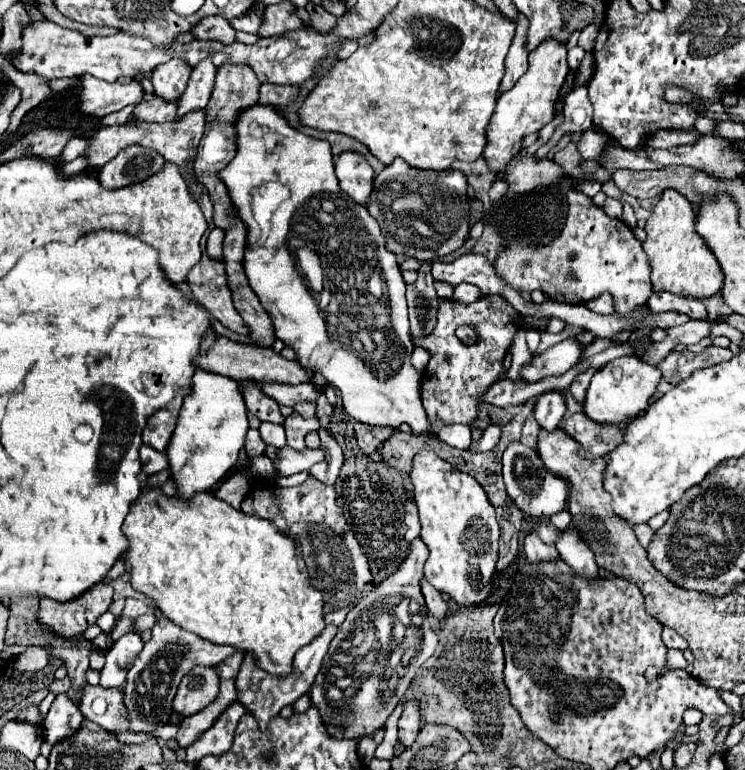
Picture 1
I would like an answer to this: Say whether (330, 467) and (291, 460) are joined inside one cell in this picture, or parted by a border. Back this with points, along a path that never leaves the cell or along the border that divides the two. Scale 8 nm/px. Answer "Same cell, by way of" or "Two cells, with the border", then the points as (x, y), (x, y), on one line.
Two cells, with the border (310, 472), (310, 469), (314, 465), (317, 465), (318, 463), (321, 463), (324, 459), (326, 459), (327, 446), (321, 444)

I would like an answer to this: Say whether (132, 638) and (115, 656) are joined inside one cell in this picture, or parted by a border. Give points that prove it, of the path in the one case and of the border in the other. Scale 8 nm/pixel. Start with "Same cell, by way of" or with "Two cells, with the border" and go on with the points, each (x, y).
Same cell, by way of (122, 645)

